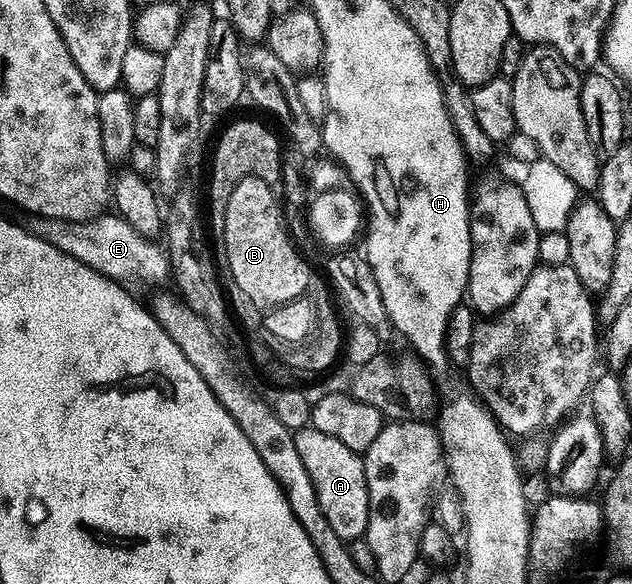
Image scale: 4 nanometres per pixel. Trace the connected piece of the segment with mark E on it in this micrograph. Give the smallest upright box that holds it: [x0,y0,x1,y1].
[33,213,171,287]

